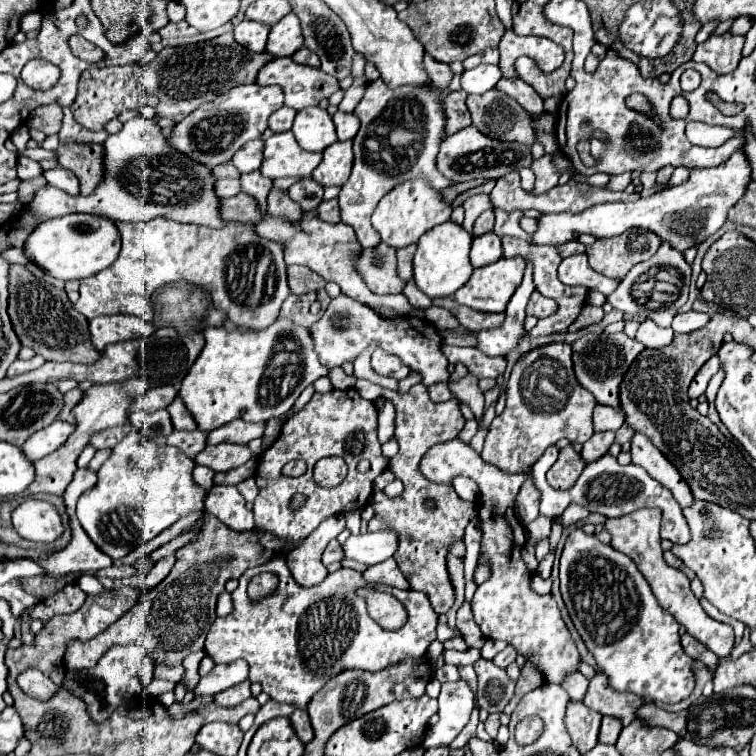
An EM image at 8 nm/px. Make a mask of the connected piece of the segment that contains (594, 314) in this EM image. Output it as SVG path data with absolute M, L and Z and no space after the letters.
M584 305L582 307L582 313L576 317L576 321L570 325L570 331L578 331L586 325L592 325L592 323L598 323L600 319L604 317L604 311L602 307L594 307L594 305Z

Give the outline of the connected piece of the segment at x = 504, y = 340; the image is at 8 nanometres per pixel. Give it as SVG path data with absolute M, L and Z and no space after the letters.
M526 265L526 273L522 279L522 285L516 289L516 293L512 295L508 307L506 307L506 319L498 329L490 329L490 331L466 331L466 327L456 327L452 329L452 333L466 337L472 335L476 339L476 349L494 357L494 355L508 355L512 349L518 347L520 339L524 337L524 319L526 319L526 303L530 293L534 291L534 283L532 283L532 265Z

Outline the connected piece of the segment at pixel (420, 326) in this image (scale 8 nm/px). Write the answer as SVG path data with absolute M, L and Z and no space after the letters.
M338 295L330 301L328 309L324 311L322 319L318 319L310 327L310 337L314 337L314 351L318 353L318 359L326 367L342 367L344 363L352 363L364 349L368 349L370 343L378 343L378 347L386 353L396 355L404 365L408 365L412 371L422 375L422 383L426 387L448 381L448 359L442 353L442 337L438 335L438 329L420 317L382 317L374 309L370 309L364 303L358 303L346 295Z

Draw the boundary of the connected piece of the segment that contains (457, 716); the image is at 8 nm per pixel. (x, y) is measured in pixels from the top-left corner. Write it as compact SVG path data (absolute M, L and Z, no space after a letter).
M466 679L442 683L438 705L440 705L438 709L440 721L428 727L426 737L422 741L424 749L450 745L454 737L462 731L462 727L468 723L470 713L474 709L474 693L470 683Z

